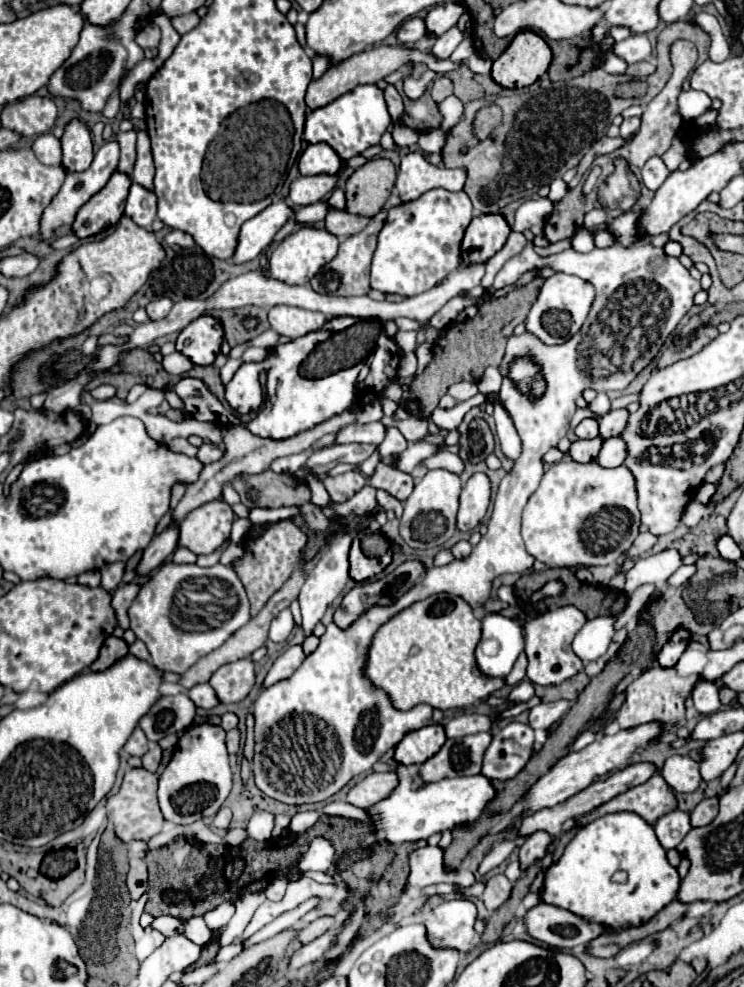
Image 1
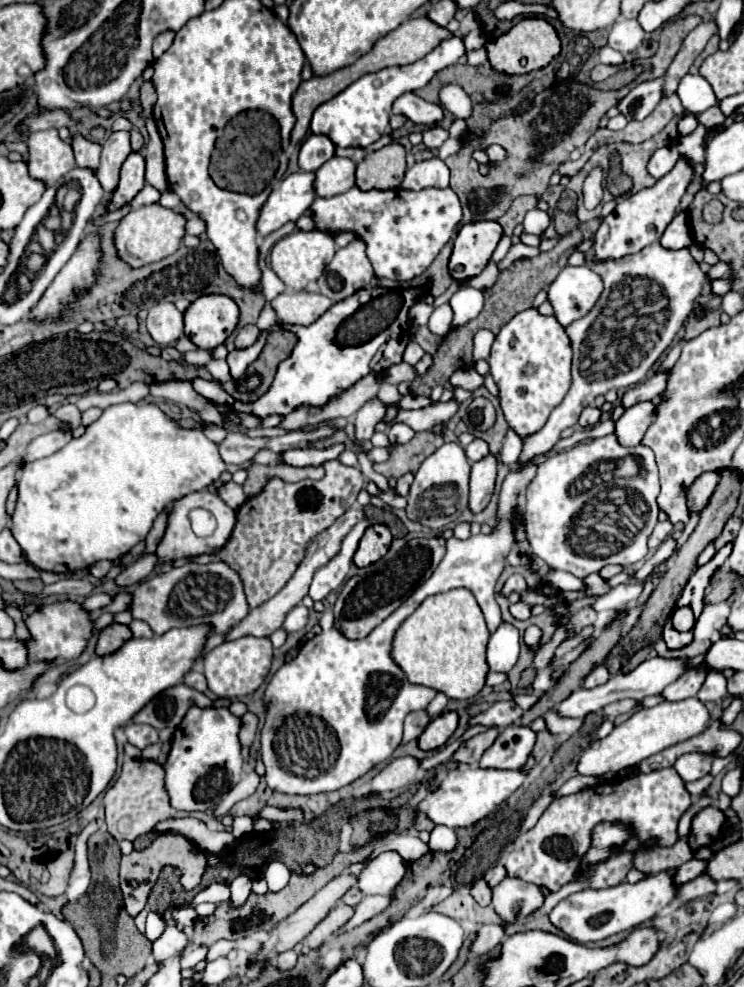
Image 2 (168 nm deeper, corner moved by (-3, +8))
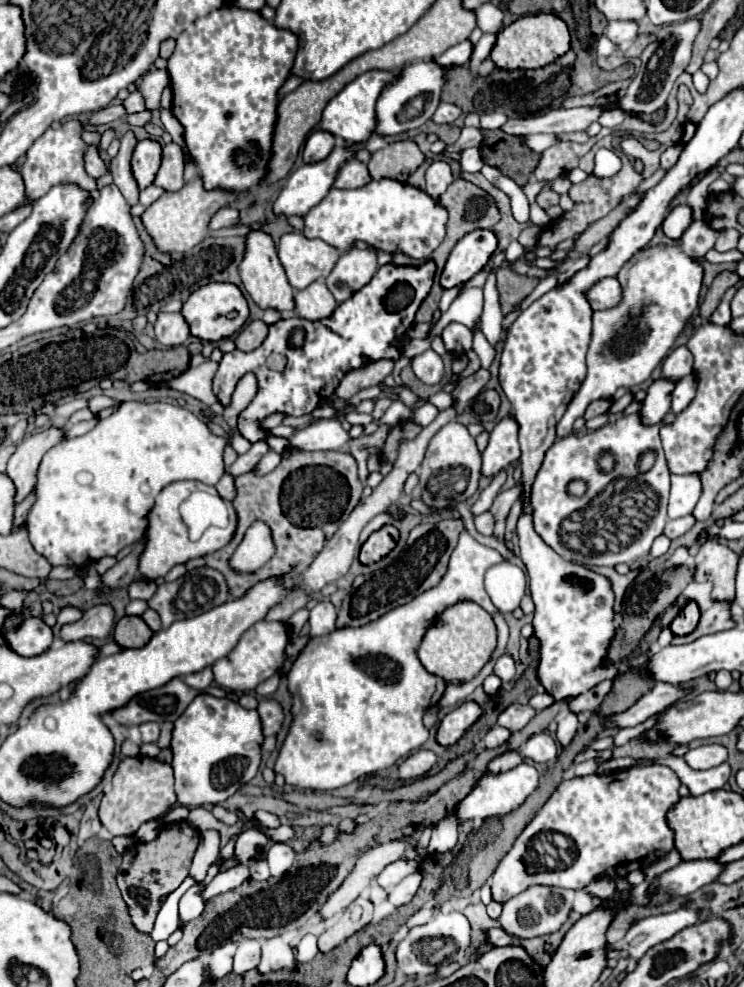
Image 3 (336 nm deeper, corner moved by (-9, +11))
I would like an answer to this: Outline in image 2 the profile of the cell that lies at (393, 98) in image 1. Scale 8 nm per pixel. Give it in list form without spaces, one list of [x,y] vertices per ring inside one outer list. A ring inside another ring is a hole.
[[[404,93],[396,99],[394,109],[396,115],[404,115],[414,123],[424,123],[424,125],[436,125],[442,119],[442,107],[428,103],[414,93]]]

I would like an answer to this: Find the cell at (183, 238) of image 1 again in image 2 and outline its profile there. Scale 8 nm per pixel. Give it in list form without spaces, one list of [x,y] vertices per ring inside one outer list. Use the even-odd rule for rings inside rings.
[[[188,210],[186,215],[186,233],[188,235],[202,235],[204,233],[204,221],[192,211]]]

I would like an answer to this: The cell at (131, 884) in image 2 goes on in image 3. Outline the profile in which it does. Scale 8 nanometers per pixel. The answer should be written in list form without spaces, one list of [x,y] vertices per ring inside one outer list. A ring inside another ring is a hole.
[[[174,822],[160,828],[158,836],[152,842],[132,844],[122,858],[116,882],[122,892],[124,902],[128,904],[132,924],[138,932],[150,934],[154,928],[156,914],[160,912],[162,898],[172,894],[188,876],[194,852],[200,842],[200,832],[194,830],[188,822]]]

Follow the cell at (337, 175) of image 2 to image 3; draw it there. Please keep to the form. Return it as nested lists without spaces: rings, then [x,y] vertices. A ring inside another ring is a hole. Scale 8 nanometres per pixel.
[[[348,160],[342,170],[338,172],[338,178],[334,182],[336,188],[360,188],[366,186],[370,182],[370,174],[368,174],[368,166],[362,164],[360,160]]]

